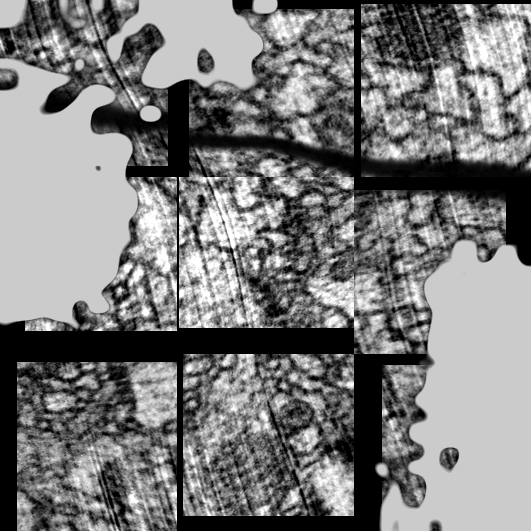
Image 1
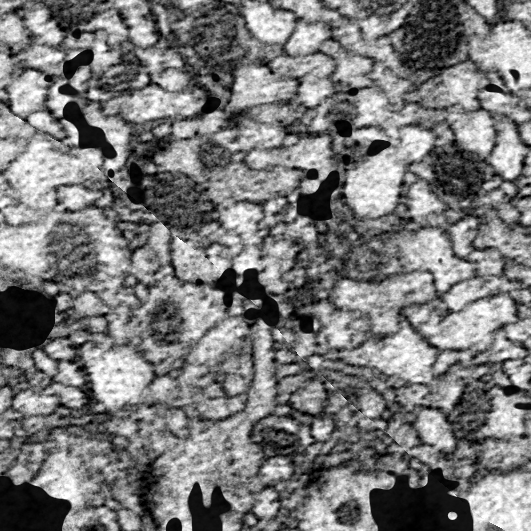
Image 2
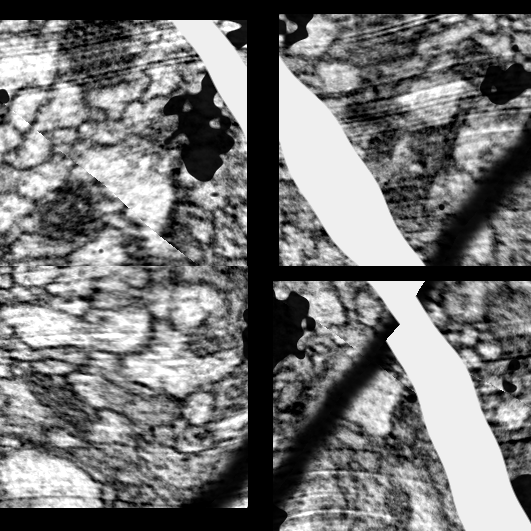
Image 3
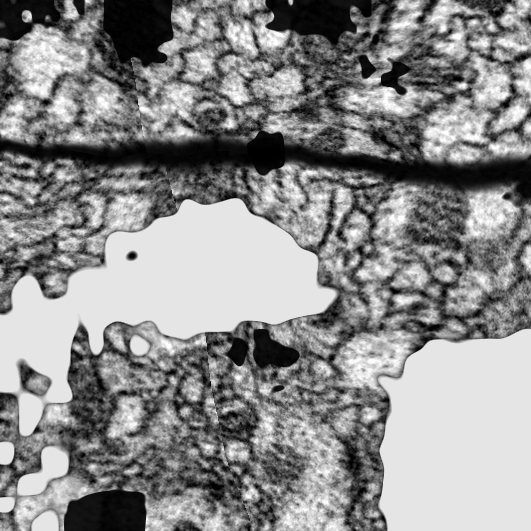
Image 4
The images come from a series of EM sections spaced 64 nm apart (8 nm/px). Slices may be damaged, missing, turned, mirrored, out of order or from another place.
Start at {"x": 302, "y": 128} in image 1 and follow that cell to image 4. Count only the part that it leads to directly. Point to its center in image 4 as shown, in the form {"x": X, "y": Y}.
{"x": 255, "y": 111}

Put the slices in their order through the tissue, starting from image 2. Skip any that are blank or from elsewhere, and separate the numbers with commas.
2, 4, 3, 1

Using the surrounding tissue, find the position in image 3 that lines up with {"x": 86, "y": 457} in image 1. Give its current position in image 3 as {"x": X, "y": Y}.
{"x": 423, "y": 497}

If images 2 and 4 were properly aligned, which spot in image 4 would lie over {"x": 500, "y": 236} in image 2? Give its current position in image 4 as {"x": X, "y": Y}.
{"x": 57, "y": 216}

